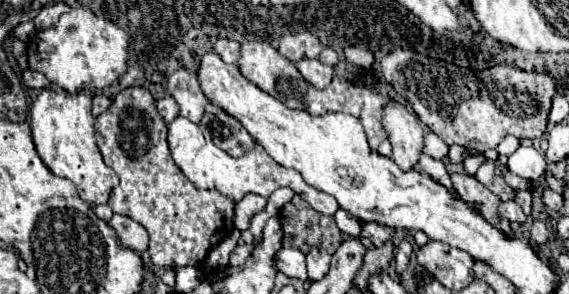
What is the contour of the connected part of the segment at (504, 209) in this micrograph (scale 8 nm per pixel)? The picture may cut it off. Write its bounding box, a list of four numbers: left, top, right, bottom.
[499,200,525,224]

